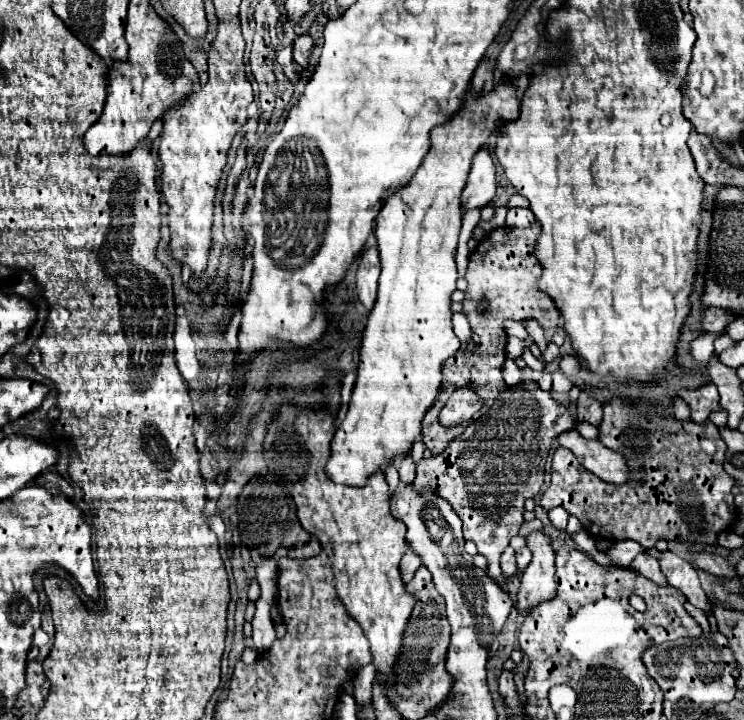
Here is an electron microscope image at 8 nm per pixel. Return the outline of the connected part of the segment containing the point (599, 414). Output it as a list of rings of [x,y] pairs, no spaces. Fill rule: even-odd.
[[[581,395],[577,401],[577,421],[585,421],[585,423],[599,427],[601,419],[603,419],[603,411],[601,411],[599,401],[595,401],[587,395]]]

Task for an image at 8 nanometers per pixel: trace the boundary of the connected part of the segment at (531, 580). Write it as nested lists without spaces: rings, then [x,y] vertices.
[[[535,531],[527,537],[529,549],[533,551],[533,561],[521,575],[521,589],[517,593],[517,611],[527,613],[533,607],[537,607],[543,601],[549,601],[557,597],[557,583],[553,579],[555,575],[555,553],[553,543],[547,535],[541,531]]]

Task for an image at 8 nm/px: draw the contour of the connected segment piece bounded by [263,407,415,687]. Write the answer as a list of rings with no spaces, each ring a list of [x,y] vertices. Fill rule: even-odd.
[[[283,407],[279,417],[269,425],[263,457],[275,481],[291,493],[303,529],[321,543],[331,559],[337,593],[345,603],[347,613],[363,627],[365,637],[371,643],[373,663],[383,673],[381,685],[385,687],[393,677],[393,665],[401,653],[403,631],[415,605],[415,599],[405,591],[399,573],[399,561],[407,549],[405,525],[391,517],[389,487],[381,471],[369,477],[365,487],[337,485],[325,475],[325,465],[331,455],[331,437],[331,413]]]

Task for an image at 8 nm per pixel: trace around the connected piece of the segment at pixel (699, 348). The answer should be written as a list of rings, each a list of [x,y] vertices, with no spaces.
[[[723,329],[721,333],[707,333],[707,335],[699,337],[699,339],[695,339],[695,341],[691,343],[691,353],[693,353],[693,357],[695,357],[697,361],[709,361],[709,357],[715,353],[713,341],[715,341],[719,335],[725,335],[725,333],[727,333],[727,331]]]

